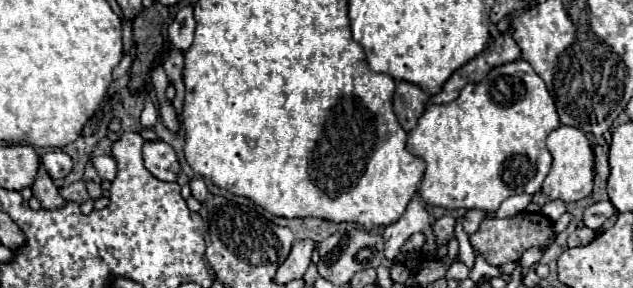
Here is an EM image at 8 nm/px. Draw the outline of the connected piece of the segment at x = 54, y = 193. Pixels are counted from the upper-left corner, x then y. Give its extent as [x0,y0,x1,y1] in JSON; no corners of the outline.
[33,165,67,209]

